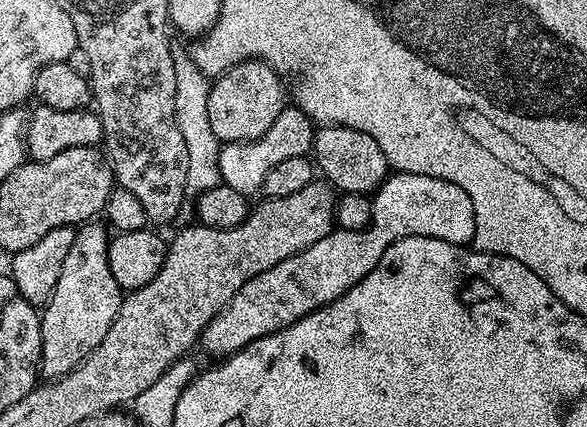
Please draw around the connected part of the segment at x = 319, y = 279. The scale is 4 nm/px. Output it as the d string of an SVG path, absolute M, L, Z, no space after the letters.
M390 173L385 183L372 195L373 215L366 230L334 229L333 233L323 236L311 248L293 254L287 260L275 264L275 268L267 268L267 272L259 272L226 306L211 320L205 331L201 333L200 345L205 346L209 354L228 356L239 352L247 344L259 340L263 336L273 334L276 330L286 330L303 316L331 304L343 292L347 292L367 272L371 272L379 264L385 249L395 240L403 240L407 236L427 236L428 238L442 238L456 246L472 243L475 236L475 212L471 204L471 196L459 188L459 184L444 182L441 178L432 178L422 174Z

